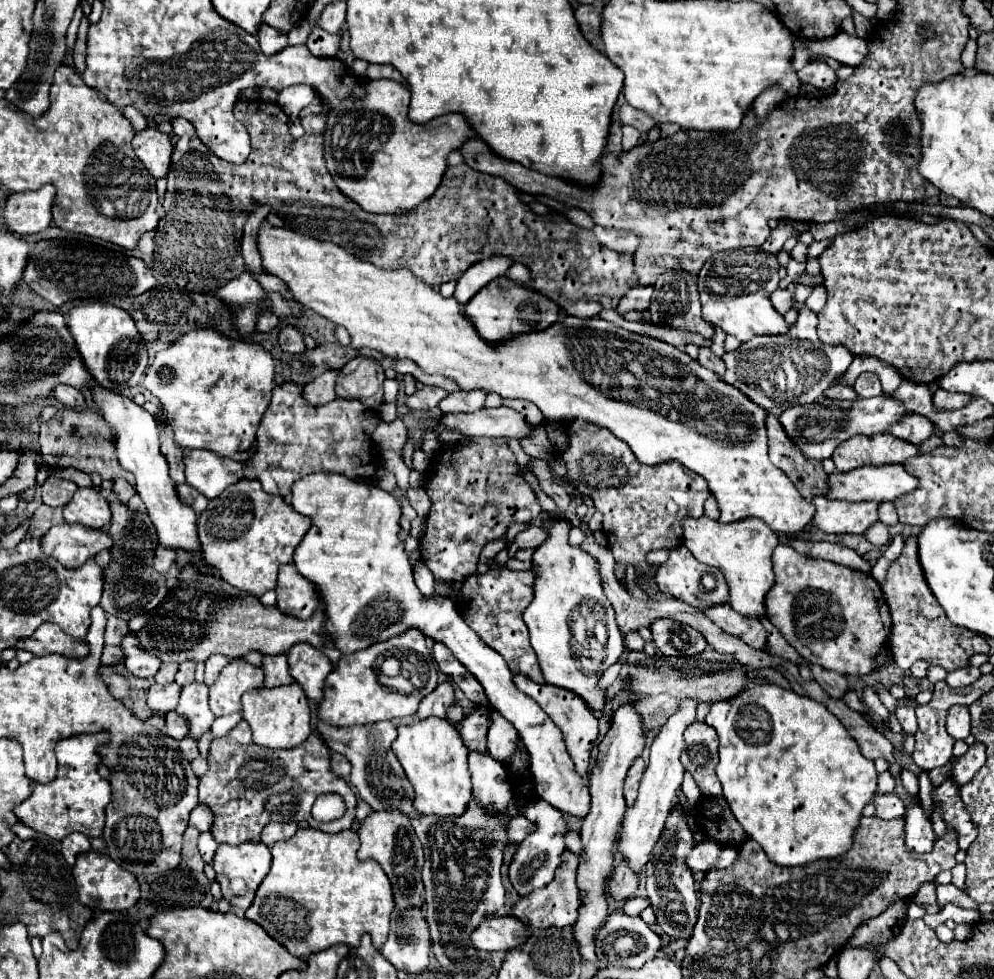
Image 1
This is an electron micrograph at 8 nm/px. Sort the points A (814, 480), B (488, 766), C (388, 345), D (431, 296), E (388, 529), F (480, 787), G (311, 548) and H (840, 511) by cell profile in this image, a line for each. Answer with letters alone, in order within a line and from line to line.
A
B F
C D
E G
H

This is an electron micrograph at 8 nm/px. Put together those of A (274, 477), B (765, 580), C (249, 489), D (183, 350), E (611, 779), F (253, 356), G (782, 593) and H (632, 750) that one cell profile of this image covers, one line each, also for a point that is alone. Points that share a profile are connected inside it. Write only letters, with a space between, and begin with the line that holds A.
A
B
C
D F
E H
G

